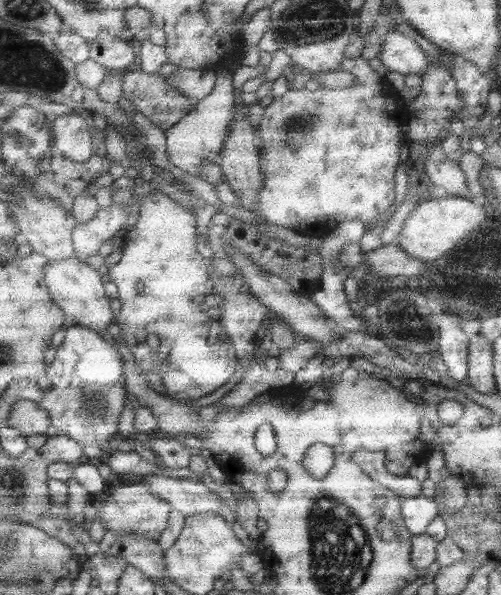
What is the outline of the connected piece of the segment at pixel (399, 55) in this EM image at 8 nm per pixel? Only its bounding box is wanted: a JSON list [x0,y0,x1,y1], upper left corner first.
[378,30,430,77]

